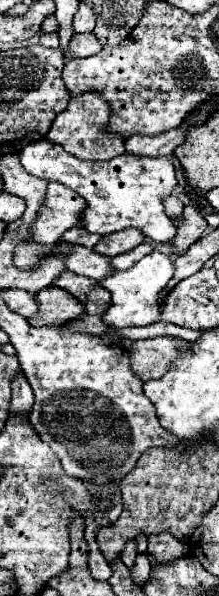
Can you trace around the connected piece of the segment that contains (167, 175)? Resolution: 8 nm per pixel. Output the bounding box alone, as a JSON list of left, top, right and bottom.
[18,139,178,243]

